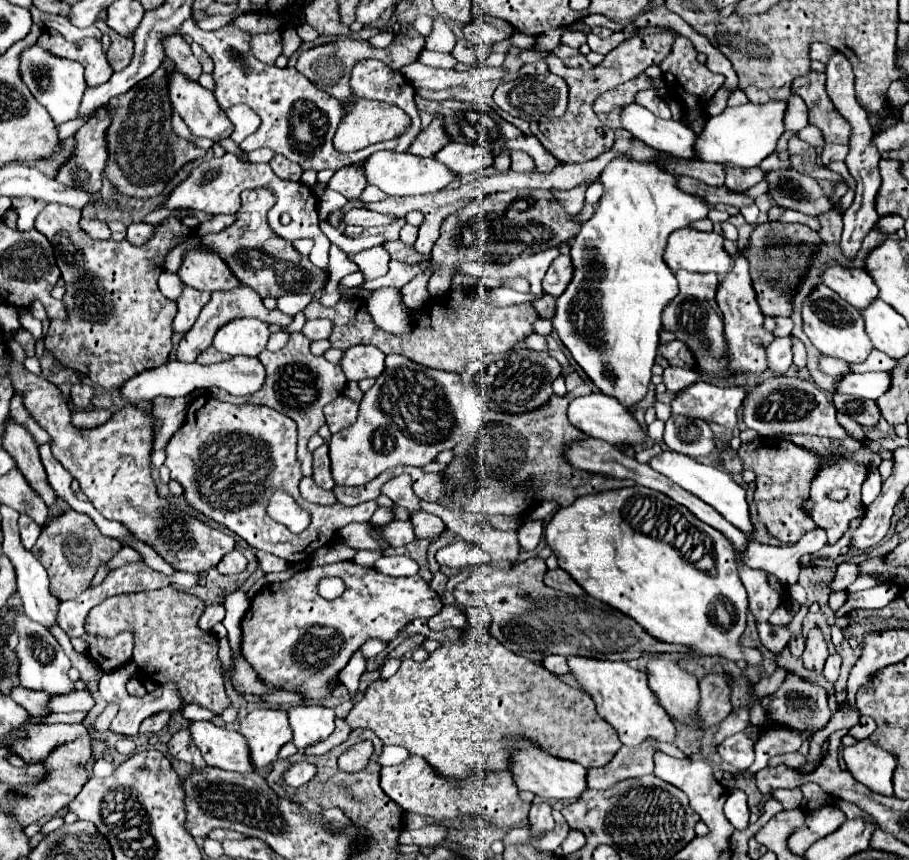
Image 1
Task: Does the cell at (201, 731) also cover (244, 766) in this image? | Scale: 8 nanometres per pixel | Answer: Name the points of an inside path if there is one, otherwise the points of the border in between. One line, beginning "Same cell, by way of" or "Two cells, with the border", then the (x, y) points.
Same cell, by way of (217, 752)

